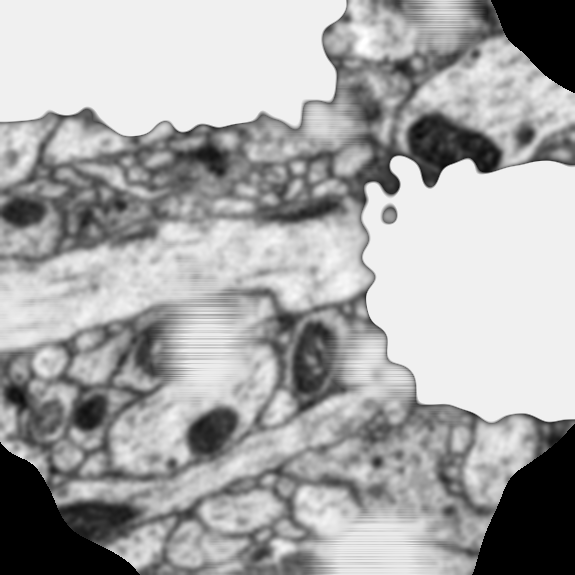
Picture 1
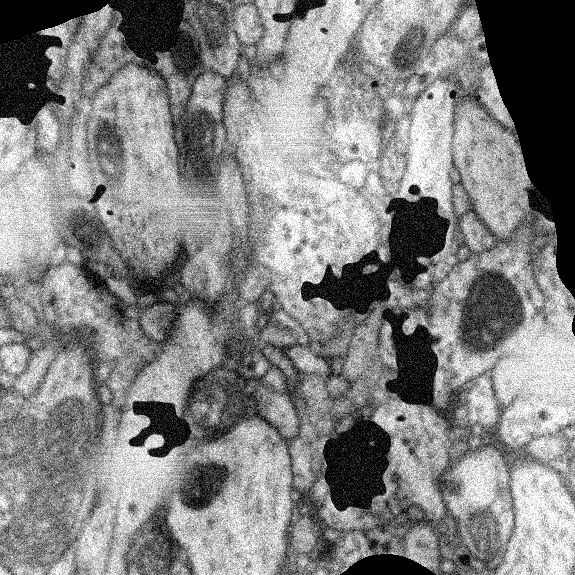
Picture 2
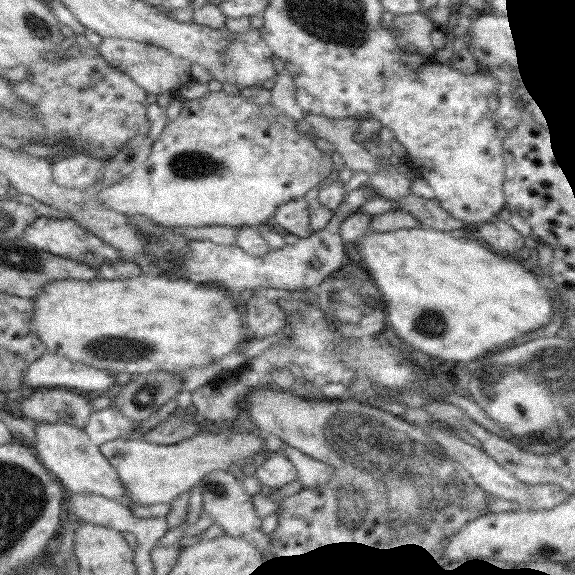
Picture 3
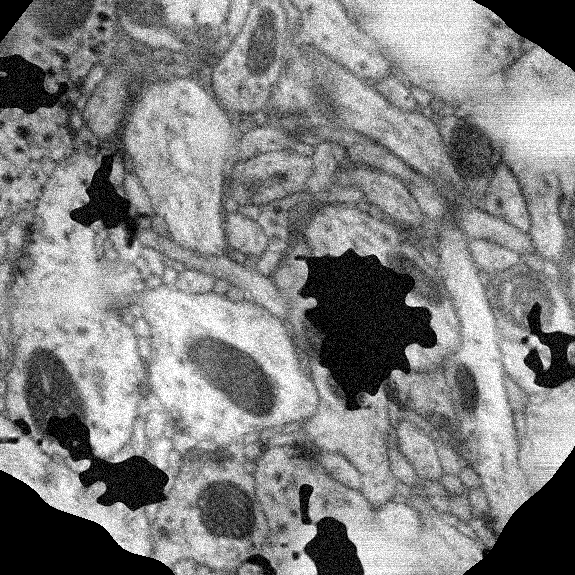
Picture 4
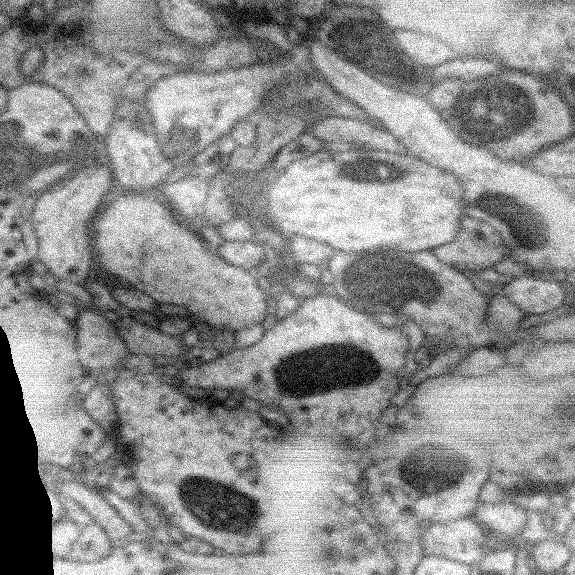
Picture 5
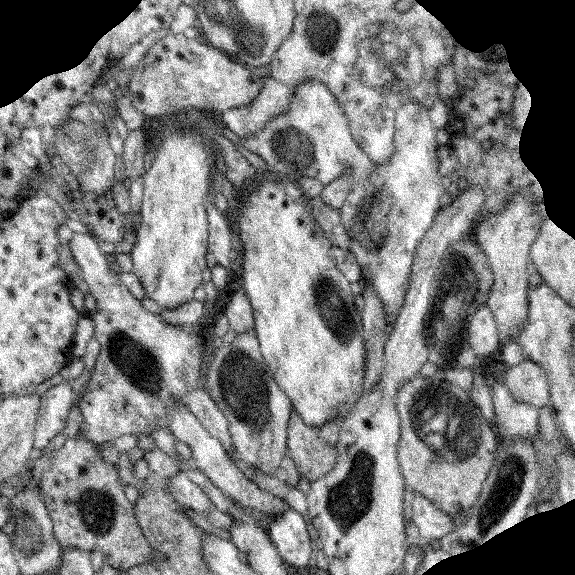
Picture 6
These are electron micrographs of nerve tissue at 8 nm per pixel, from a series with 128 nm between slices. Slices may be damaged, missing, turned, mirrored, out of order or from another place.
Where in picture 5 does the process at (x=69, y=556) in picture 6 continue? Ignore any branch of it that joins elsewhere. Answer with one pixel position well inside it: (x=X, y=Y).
(x=504, y=518)

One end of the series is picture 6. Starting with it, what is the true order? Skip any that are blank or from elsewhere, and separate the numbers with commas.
6, 5, 4, 3, 2, 1

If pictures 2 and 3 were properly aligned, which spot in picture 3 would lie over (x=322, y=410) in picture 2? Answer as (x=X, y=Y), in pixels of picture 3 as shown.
(x=382, y=187)

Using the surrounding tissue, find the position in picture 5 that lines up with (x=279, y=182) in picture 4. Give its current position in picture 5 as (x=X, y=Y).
(x=241, y=197)

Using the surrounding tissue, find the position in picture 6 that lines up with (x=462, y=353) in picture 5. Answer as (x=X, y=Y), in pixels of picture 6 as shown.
(x=213, y=491)

